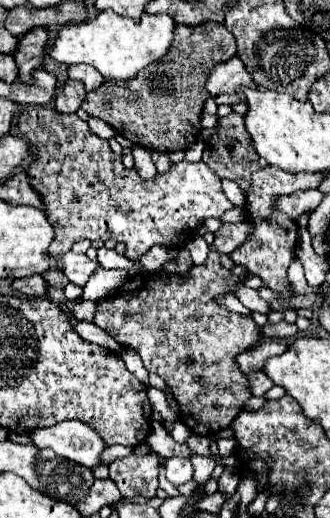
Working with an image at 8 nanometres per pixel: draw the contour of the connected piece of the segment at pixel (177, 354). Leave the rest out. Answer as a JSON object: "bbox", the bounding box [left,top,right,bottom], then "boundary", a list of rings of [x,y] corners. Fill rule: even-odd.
{"bbox":[95,223,261,435],"boundary":[[[225,223],[215,233],[213,249],[209,251],[209,259],[203,267],[193,267],[187,275],[173,275],[165,271],[141,271],[139,275],[125,281],[125,285],[109,299],[97,303],[95,325],[105,329],[117,343],[125,347],[135,347],[139,351],[145,369],[157,373],[173,391],[173,397],[179,403],[181,421],[197,435],[213,435],[221,429],[227,429],[229,423],[245,409],[245,403],[251,399],[251,389],[247,389],[247,375],[239,369],[235,355],[253,349],[261,341],[259,325],[243,315],[229,313],[223,307],[215,305],[211,297],[219,295],[219,291],[227,291],[227,287],[235,287],[241,283],[241,277],[231,275],[221,267],[217,251],[231,253],[235,245],[241,245],[251,237],[251,223]]]}

